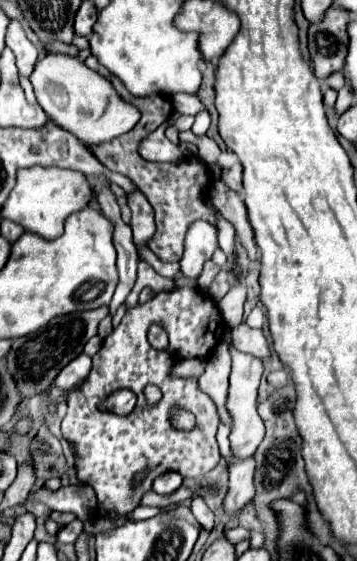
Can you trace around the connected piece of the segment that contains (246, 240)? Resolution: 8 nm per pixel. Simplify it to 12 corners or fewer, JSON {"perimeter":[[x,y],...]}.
{"perimeter":[[223,182],[211,186],[211,204],[235,226],[237,244],[259,262],[247,208]]}

